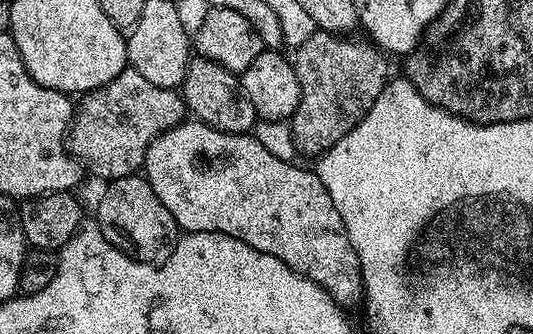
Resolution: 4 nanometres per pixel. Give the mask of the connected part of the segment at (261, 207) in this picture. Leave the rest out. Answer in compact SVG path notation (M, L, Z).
M196 120L180 122L178 126L173 126L167 132L159 135L158 138L153 139L145 157L143 176L151 184L151 188L155 188L155 196L163 202L163 208L167 208L167 212L171 212L171 216L182 231L190 234L198 234L199 232L226 234L232 238L243 240L247 244L251 244L251 248L255 248L259 252L267 252L271 256L283 260L283 264L287 268L291 268L297 274L302 274L303 277L310 278L312 282L319 284L332 296L338 306L349 308L352 302L360 303L363 298L363 291L359 256L356 254L355 248L352 247L351 240L348 238L348 233L344 228L344 222L340 218L339 212L336 211L335 204L332 203L327 190L320 182L320 178L312 169L304 170L301 166L291 166L287 159L280 158L277 154L272 154L259 139L253 137L252 133L227 134L219 132L215 128Z

